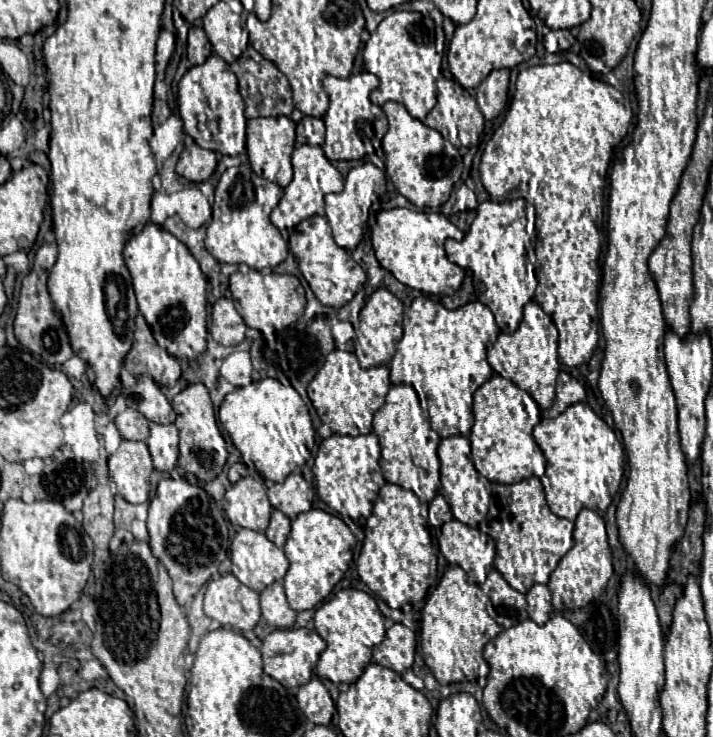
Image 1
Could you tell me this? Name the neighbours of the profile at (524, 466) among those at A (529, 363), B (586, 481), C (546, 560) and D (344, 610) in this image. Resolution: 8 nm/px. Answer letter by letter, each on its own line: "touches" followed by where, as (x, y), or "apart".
A: touches (520, 388)
B: touches (539, 446)
C: touches (517, 481)
D: apart

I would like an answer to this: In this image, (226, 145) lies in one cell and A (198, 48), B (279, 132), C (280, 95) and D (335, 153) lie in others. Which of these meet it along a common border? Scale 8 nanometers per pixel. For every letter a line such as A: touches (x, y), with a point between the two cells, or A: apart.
A: touches (203, 62)
B: touches (246, 134)
C: touches (239, 91)
D: apart

